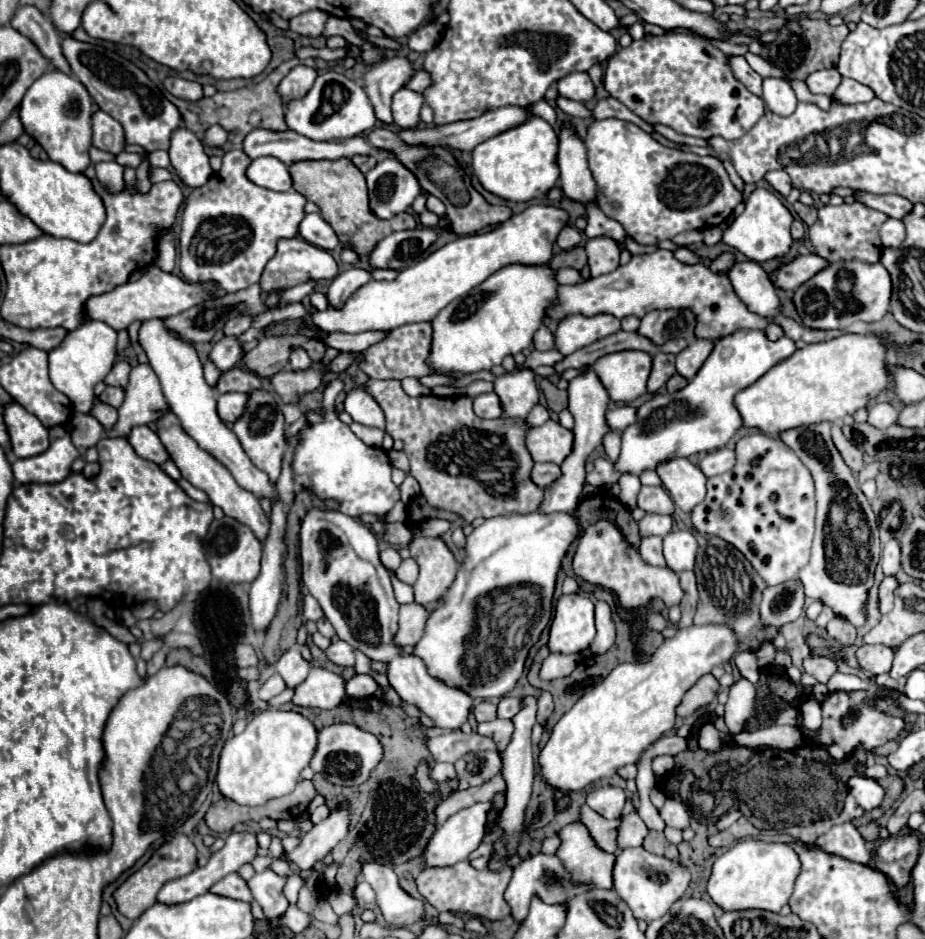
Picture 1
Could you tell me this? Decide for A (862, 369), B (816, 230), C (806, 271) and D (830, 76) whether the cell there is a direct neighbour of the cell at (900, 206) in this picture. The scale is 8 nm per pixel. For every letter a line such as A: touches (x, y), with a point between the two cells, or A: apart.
A: apart
B: touches (871, 207)
C: apart
D: apart

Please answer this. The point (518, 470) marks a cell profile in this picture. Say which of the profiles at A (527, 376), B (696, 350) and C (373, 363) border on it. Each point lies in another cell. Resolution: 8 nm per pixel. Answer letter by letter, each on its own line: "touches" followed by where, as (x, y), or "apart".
A: touches (514, 417)
B: apart
C: touches (385, 379)

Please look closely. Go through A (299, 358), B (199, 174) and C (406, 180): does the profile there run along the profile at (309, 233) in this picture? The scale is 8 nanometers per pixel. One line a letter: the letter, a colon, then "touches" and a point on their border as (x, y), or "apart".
A: apart
B: apart
C: apart

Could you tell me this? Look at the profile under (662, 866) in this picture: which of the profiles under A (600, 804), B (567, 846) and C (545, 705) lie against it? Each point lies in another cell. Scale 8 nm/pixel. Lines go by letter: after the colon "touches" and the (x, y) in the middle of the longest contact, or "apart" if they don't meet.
A: apart
B: touches (613, 869)
C: apart

